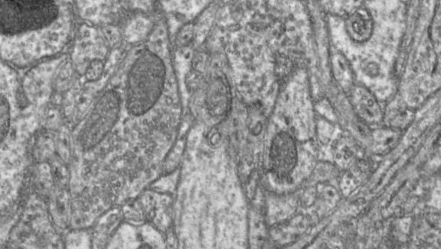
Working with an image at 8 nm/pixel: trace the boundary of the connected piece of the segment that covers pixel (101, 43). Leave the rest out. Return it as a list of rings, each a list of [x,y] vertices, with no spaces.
[[[79,22],[68,54],[68,60],[73,64],[76,73],[83,76],[92,61],[104,61],[109,51],[110,48],[100,27]]]

